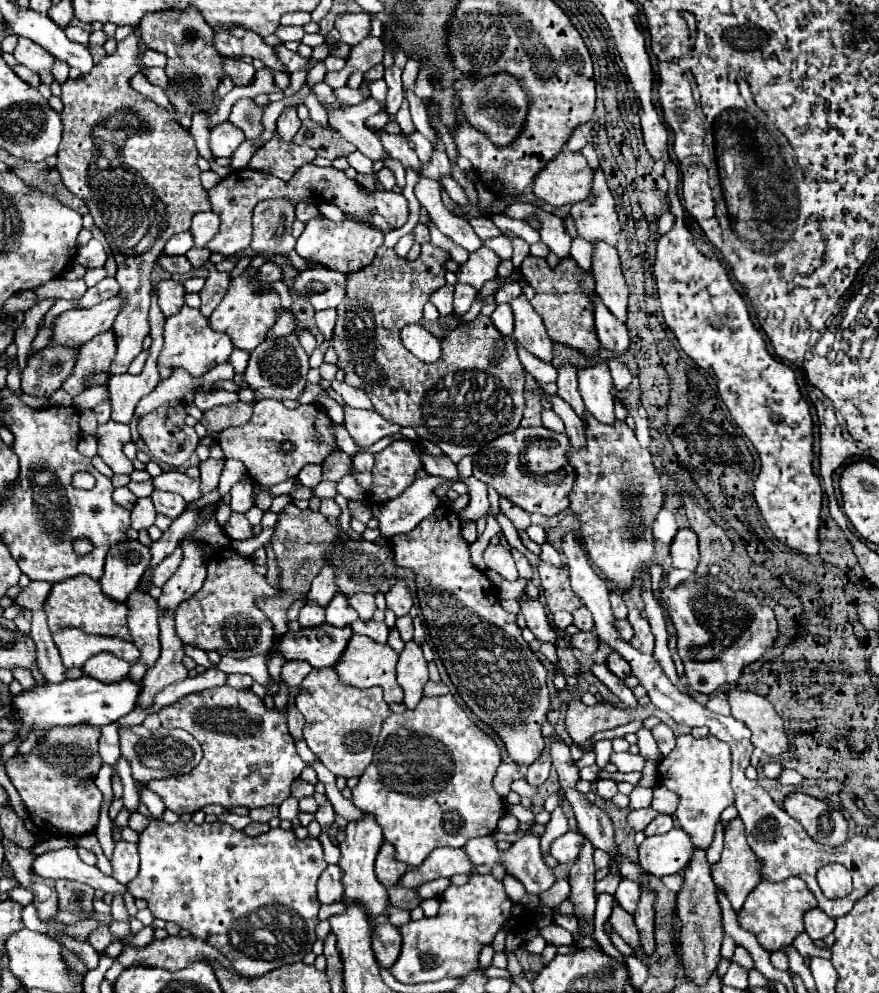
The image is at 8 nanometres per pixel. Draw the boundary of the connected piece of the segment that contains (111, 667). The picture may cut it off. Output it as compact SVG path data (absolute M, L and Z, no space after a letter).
M111 653L107 655L97 655L97 657L91 657L81 669L85 671L85 675L101 681L101 683L117 683L117 681L123 681L125 675L129 673L129 667L131 663L127 661L121 661L119 657L113 657Z

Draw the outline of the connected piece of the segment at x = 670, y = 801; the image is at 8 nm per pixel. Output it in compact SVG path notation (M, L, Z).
M657 785L657 787L653 789L653 801L651 801L651 807L657 809L659 813L673 815L673 809L677 807L677 795L671 793L669 789L665 789L663 785Z

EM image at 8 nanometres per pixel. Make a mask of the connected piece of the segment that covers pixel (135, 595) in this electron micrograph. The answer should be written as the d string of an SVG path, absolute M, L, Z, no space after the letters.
M135 589L127 601L129 609L131 609L131 615L129 615L129 631L131 631L131 637L133 637L133 645L139 649L139 659L141 663L145 663L147 667L151 667L157 657L159 657L159 637L157 637L157 611L155 611L155 599L149 595L149 593L141 593L139 589Z

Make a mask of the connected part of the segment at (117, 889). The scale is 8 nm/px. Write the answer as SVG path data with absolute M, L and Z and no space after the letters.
M63 847L63 849L41 853L33 863L33 871L39 877L81 881L81 883L91 885L93 889L103 889L103 893L109 893L109 895L127 893L127 885L121 885L113 877L101 873L95 865L83 863L75 847Z

